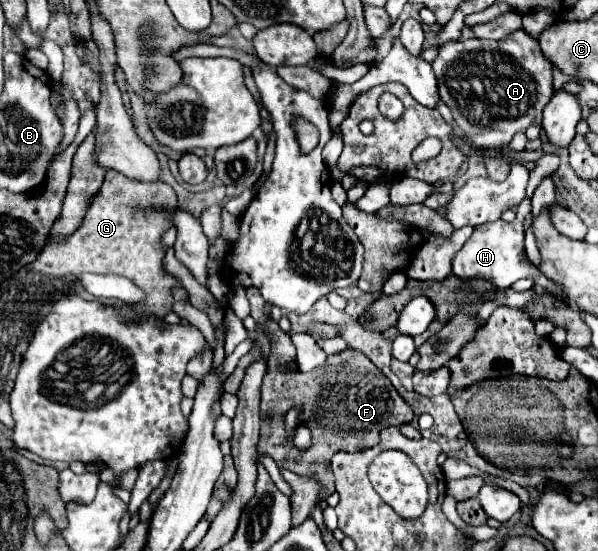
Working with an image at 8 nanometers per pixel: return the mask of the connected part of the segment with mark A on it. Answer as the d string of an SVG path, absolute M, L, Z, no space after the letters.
M524 29L514 31L506 39L468 39L450 41L438 47L438 55L432 61L432 69L438 79L438 93L442 103L452 111L452 117L466 139L478 147L506 147L516 133L526 133L530 125L542 123L542 109L550 101L552 89L552 61L542 53L538 39L528 35Z

